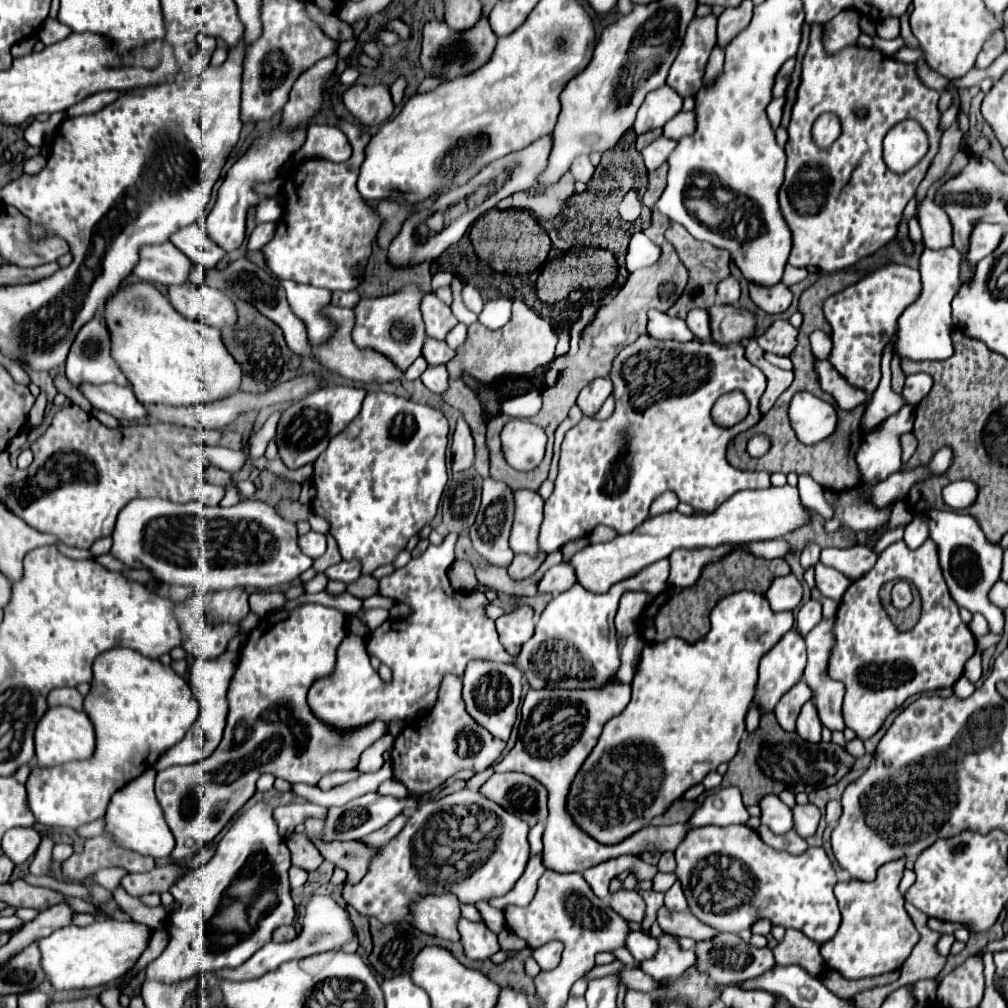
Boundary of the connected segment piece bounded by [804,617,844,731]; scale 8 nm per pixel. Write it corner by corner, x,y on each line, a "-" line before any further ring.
834,617
822,619
822,621
806,635
808,663
806,663
806,669
804,669
804,681
808,683
808,687
810,687
812,693
814,693
820,721
822,721
830,731
834,731
834,729
842,731
842,729
844,729
844,721
842,721
842,711
840,711
840,709
842,709
844,685
842,685
840,681
834,681
834,679
828,675
828,659
830,659
830,653
832,653
832,647
834,647
832,627
834,627

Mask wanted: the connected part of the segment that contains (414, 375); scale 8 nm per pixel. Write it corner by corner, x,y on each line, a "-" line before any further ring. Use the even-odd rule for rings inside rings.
418,357
410,367
408,367
408,371
404,373
404,379
418,379
422,373
424,373
424,369
426,369
426,359
424,357

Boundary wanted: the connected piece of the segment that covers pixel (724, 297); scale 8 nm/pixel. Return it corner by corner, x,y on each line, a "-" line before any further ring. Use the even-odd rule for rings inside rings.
728,275
726,279
718,281
718,295
716,295
716,303
724,303
724,305
734,305
740,299
740,283

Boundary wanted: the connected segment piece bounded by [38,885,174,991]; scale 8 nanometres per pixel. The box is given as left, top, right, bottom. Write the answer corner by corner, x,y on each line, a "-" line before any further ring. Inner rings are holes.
118,885
114,889
114,901
134,921
104,919
104,921
94,921
92,925
86,925
86,927
66,925
62,929
56,929
50,937
38,939
38,945
42,951
42,969
46,971
50,983
54,985
56,991
102,987
102,985
108,985
114,979
122,977
124,973
128,973
136,965
136,961
140,959
144,949
148,947
152,929
158,929
160,923
164,921
164,917
166,917
164,905
170,905
174,901
174,897
166,891
161,894
160,907
146,907
140,899
136,901
136,897
126,895
124,887

